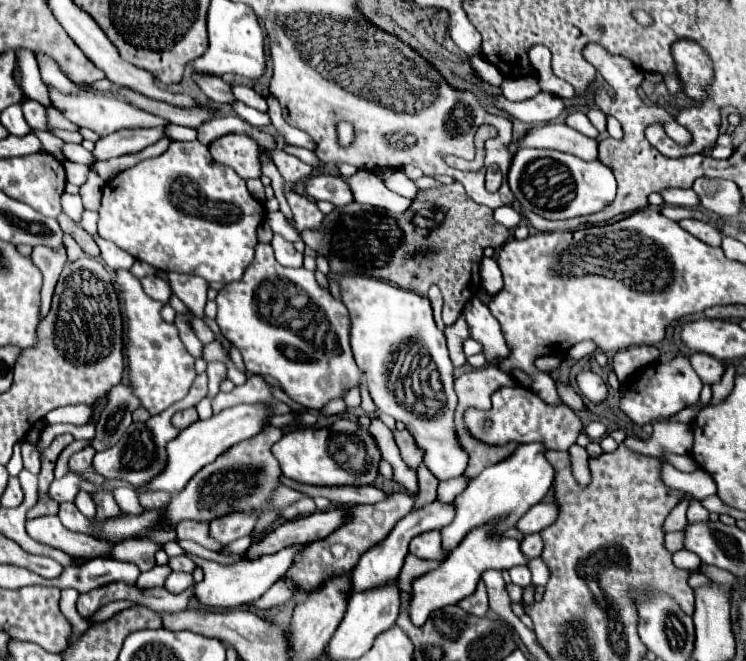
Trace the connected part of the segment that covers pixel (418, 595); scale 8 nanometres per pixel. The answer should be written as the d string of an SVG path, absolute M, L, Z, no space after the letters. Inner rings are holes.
M478 528L478 530L472 530L460 544L458 548L454 548L446 560L442 560L442 564L416 578L412 582L412 598L408 602L408 606L404 606L404 610L408 612L410 616L410 622L414 626L422 626L428 616L434 612L434 610L440 610L442 606L448 606L448 604L458 604L462 598L470 596L482 576L484 570L488 568L498 568L498 570L508 570L516 564L526 564L526 558L522 556L520 552L520 544L518 540L514 538L500 538L500 536L490 536L488 534L488 528Z

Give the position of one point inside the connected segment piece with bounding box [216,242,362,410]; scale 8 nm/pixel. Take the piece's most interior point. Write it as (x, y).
(285, 326)

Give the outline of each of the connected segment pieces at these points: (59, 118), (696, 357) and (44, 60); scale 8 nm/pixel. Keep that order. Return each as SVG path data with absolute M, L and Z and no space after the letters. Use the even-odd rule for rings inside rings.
M50 112L48 114L48 118L50 118L50 124L48 124L48 128L66 128L66 130L78 130L70 120L66 120L60 112Z
M694 352L690 356L690 364L696 370L696 374L702 378L704 384L716 384L716 382L720 382L720 378L724 374L722 362L704 352Z
M38 52L38 54L36 54L36 59L42 81L47 86L53 87L64 94L77 94L82 90L79 86L70 82L70 80L63 75L50 56Z

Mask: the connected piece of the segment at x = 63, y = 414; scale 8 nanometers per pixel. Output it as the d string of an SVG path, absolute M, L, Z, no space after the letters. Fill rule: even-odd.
M62 406L46 414L46 422L72 422L72 424L84 424L92 420L92 408L90 406Z

